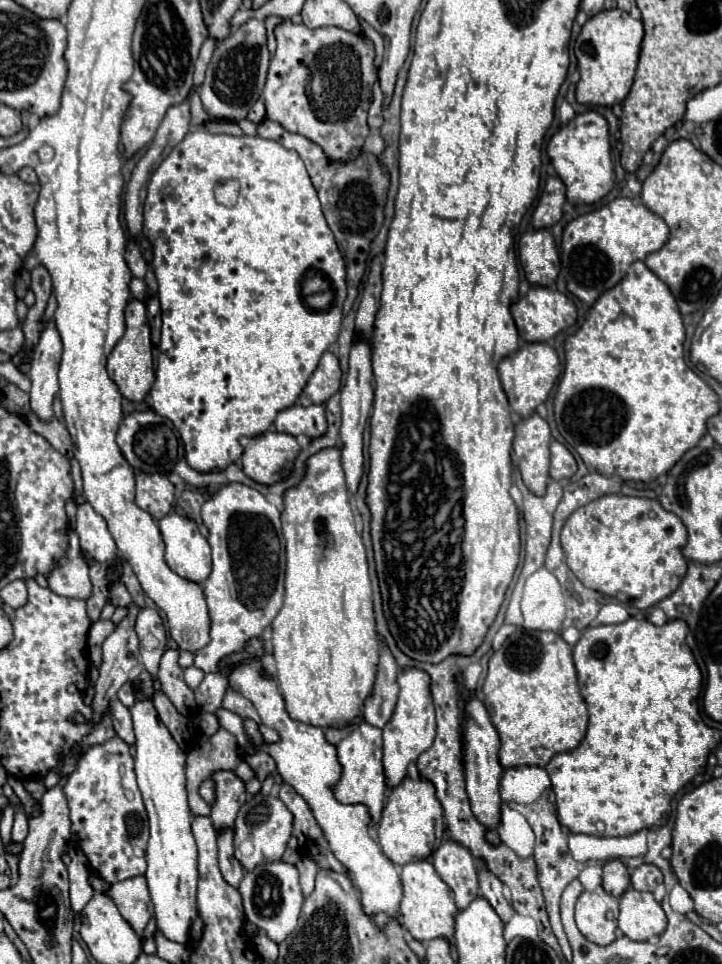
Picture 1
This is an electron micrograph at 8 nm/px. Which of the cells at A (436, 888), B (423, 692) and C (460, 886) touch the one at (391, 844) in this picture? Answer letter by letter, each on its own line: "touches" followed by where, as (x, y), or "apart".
A: touches (414, 860)
B: touches (398, 783)
C: touches (433, 850)

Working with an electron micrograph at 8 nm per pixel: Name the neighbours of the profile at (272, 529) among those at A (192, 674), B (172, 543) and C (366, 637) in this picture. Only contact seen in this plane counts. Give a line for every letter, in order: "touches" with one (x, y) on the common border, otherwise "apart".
A: touches (200, 668)
B: touches (211, 558)
C: touches (285, 568)

